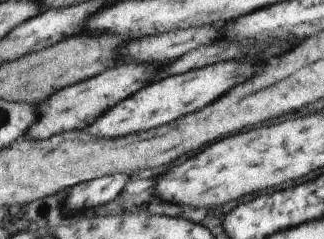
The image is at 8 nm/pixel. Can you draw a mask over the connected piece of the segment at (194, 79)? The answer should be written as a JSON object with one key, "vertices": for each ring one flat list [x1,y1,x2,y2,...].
{"vertices":[[228,60,228,62,216,62,212,66,204,66,202,70,192,70,192,72,180,74,180,76,162,78,162,80,154,81,142,88,128,100,116,104,102,118,98,118,88,130,96,136,118,138,118,136,126,136,132,132,142,132,148,128,168,124,180,116,186,116,190,112,204,108,206,104,214,102,216,98,226,94,232,86,248,80,250,76,254,76,254,68,258,68,258,66,252,62]]}

